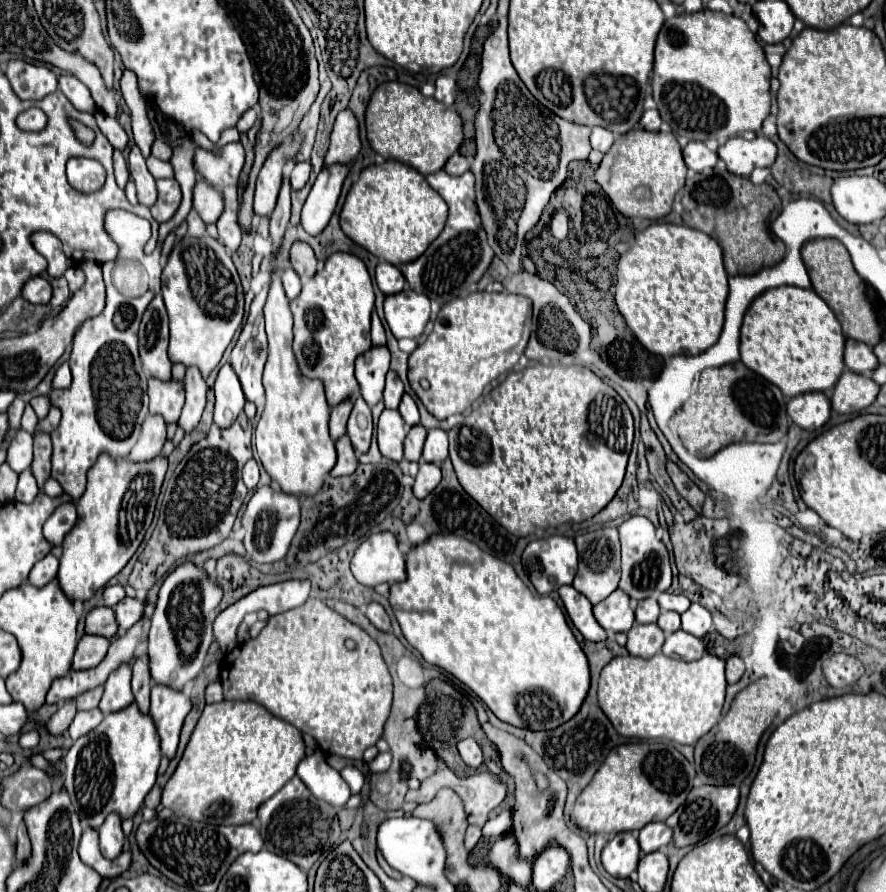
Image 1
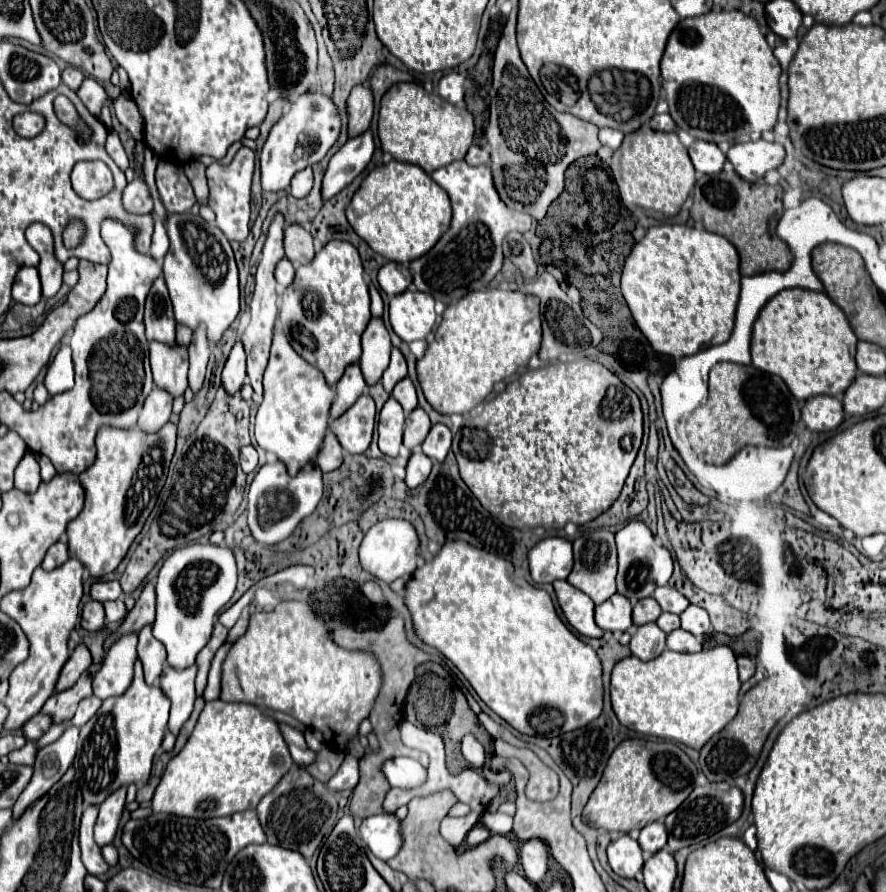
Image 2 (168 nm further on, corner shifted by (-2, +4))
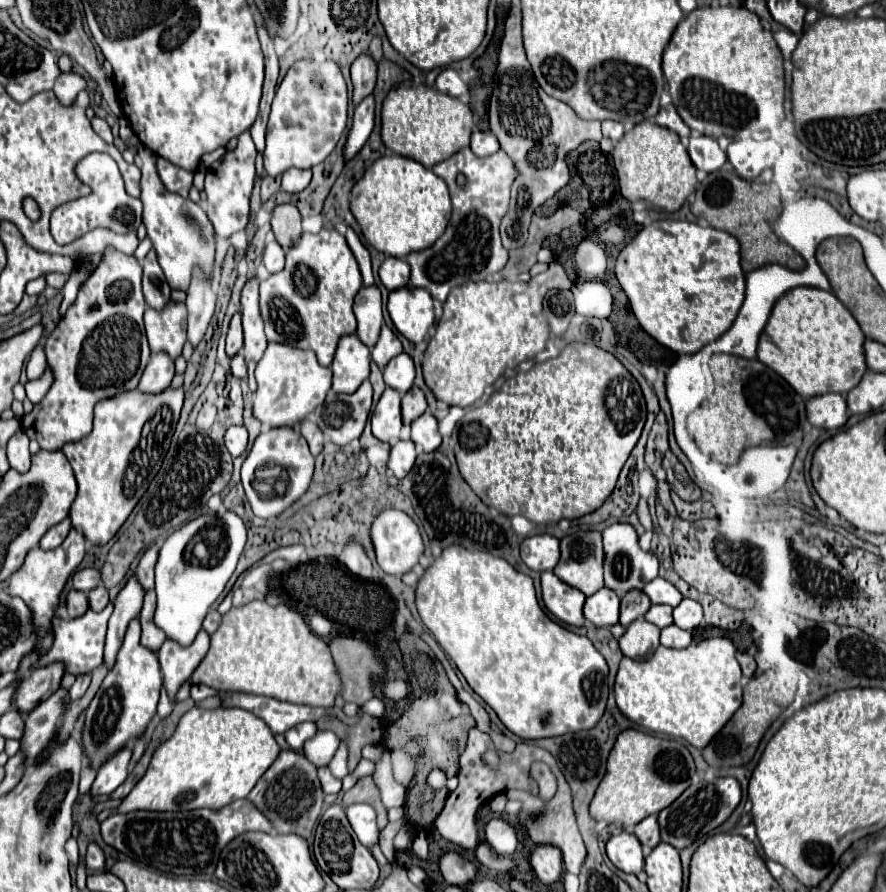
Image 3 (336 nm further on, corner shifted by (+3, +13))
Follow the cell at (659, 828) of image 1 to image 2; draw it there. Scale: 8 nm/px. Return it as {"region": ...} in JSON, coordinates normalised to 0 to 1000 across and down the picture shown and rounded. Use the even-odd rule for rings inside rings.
{"region":[[[736,922],[736,924],[727,926],[722,930],[722,937],[720,937],[725,953],[731,957],[747,953],[752,948],[752,942],[754,942],[754,933],[752,933],[752,926],[747,922]]]}

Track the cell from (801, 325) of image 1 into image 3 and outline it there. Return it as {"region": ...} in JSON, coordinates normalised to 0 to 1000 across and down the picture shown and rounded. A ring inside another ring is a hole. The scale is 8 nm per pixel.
{"region":[[[897,322],[897,324],[888,326],[884,331],[884,335],[879,335],[875,340],[868,362],[857,380],[854,400],[859,407],[863,407],[872,416],[877,416],[897,438],[902,438],[902,443],[906,443],[906,447],[915,447],[915,445],[931,443],[931,441],[954,443],[979,418],[974,385],[976,385],[976,373],[972,371],[970,362],[938,326],[915,324],[915,322]]]}

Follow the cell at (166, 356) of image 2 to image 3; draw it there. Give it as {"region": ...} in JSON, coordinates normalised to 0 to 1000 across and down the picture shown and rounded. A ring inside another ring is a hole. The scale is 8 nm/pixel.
{"region":[[[191,335],[184,349],[164,346],[164,371],[168,389],[173,396],[188,393],[193,402],[204,398],[207,385],[211,380],[211,346],[209,340],[198,340]]]}

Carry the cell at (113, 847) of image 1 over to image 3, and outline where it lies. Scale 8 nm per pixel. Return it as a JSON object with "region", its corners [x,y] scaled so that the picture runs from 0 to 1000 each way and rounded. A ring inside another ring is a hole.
{"region":[[[139,837],[139,842],[130,846],[130,851],[121,851],[121,855],[112,860],[109,873],[103,882],[105,891],[123,891],[143,873],[143,860],[148,853],[148,844],[150,844],[148,837]]]}

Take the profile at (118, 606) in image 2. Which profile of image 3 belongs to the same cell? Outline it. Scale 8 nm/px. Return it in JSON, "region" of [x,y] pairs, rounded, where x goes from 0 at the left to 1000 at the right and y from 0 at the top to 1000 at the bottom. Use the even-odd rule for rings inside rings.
{"region":[[[109,656],[107,660],[103,660],[98,672],[100,672],[100,683],[103,685],[114,685],[123,676],[123,667],[121,667],[121,660],[116,656]]]}

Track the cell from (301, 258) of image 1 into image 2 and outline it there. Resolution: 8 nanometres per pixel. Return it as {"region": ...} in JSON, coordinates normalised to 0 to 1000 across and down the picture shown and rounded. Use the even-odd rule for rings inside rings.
{"region":[[[330,251],[327,256],[323,256],[321,260],[321,278],[323,278],[323,289],[332,296],[332,298],[341,298],[341,296],[350,296],[350,291],[354,289],[354,269],[352,262],[345,260],[341,253]]]}

